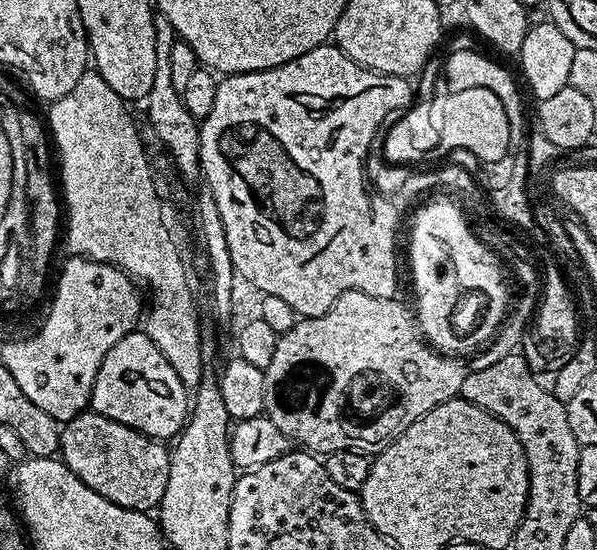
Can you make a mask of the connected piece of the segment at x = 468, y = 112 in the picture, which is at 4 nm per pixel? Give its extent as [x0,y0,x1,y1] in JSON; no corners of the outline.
[439,87,509,163]

